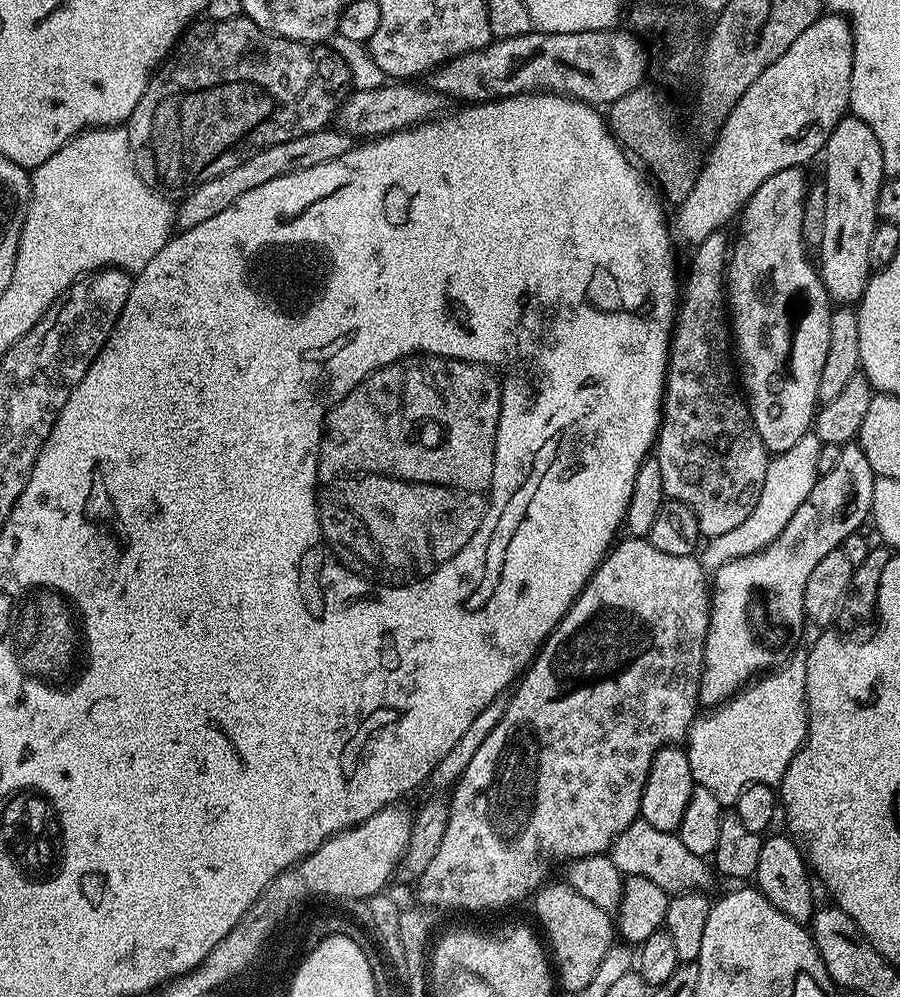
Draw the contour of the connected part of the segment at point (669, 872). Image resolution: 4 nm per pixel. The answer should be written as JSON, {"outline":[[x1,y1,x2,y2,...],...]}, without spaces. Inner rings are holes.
{"outline":[[642,819,635,820,630,826,626,826,626,830,622,830,622,834,616,836,610,855,614,866,618,866,625,877,650,878,654,886,662,886,662,890,669,894,707,889,707,884,714,877,709,861,705,857,690,854,690,850,682,846,676,832,657,830,650,826,650,822]]}

